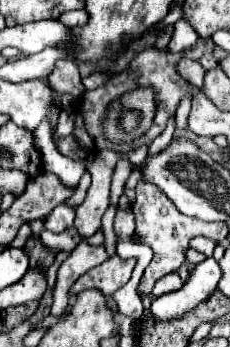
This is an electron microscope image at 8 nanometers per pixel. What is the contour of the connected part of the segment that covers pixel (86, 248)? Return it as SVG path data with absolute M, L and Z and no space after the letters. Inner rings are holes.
M85 240L79 242L79 246L69 254L69 258L63 260L61 268L57 270L57 280L53 286L53 306L51 306L50 314L54 317L60 317L63 310L69 304L67 292L71 288L71 284L83 276L87 270L99 266L101 262L107 260L107 252L103 246L91 246Z

